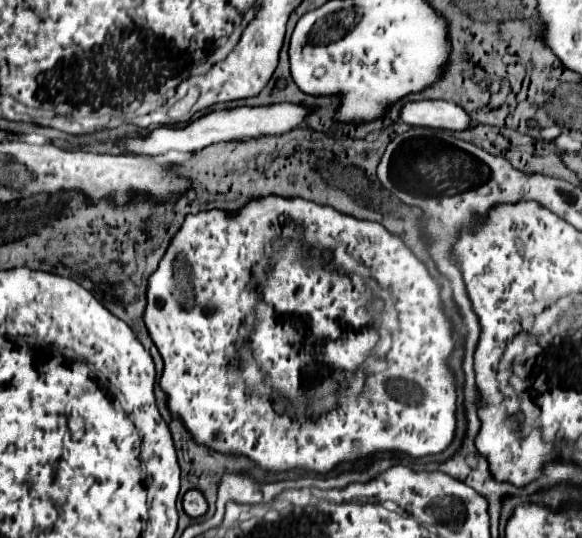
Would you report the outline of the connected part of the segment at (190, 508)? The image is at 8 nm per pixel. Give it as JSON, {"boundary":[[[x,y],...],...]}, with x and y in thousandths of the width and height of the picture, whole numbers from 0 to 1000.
{"boundary":[[[325,909],[318,920],[314,920],[314,950],[325,957],[325,961],[345,961],[352,957],[356,950],[356,931],[349,924],[349,916],[342,909]]]}

